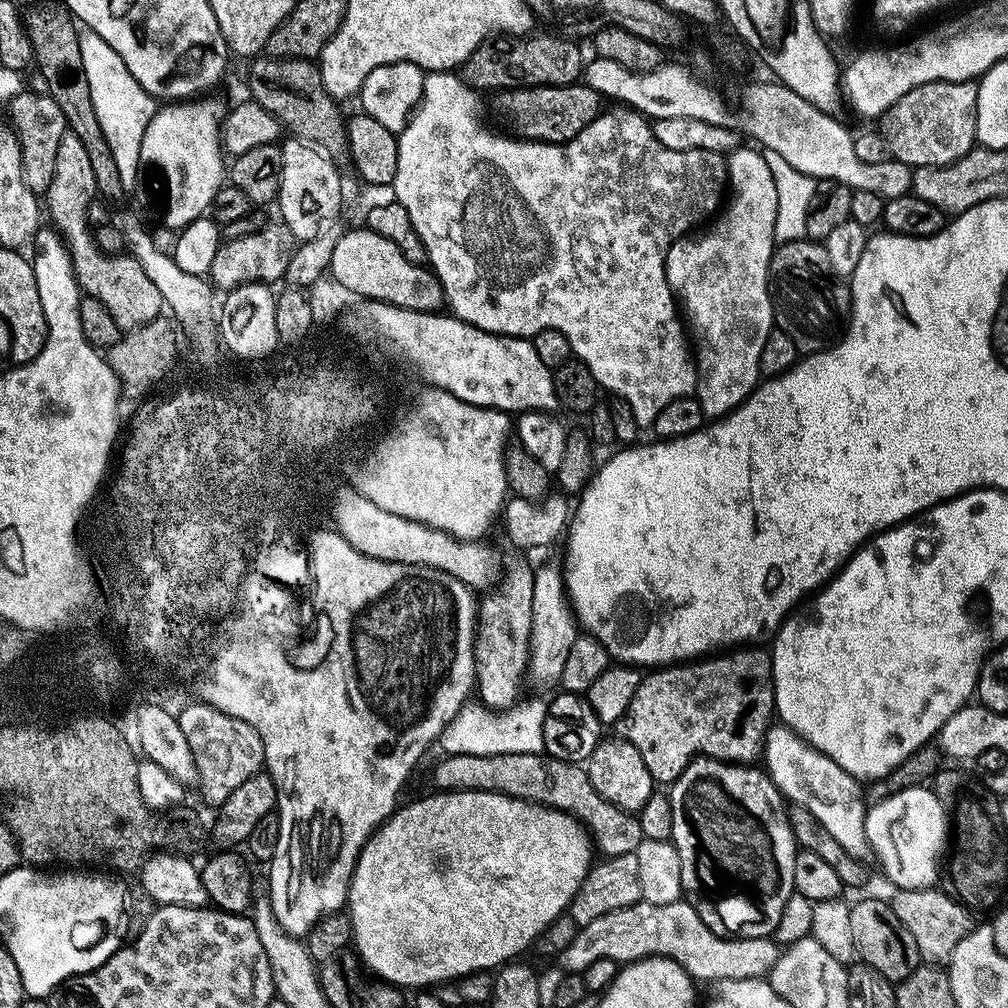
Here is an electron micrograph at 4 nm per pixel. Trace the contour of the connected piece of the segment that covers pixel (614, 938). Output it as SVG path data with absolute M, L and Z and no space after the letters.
M681 898L666 906L654 906L641 900L639 904L631 904L622 910L602 914L602 918L594 918L594 922L583 925L577 931L574 942L566 946L558 960L569 973L580 974L600 958L631 962L645 960L647 956L666 956L686 969L694 981L715 982L767 977L780 954L781 949L775 939L766 936L732 940L728 936L714 934L714 930L702 922L698 910Z

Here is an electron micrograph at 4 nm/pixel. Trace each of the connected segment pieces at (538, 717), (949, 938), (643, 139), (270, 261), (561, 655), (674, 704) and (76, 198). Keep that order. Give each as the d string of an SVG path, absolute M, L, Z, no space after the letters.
M544 698L523 699L516 705L507 709L505 712L495 712L493 709L485 707L484 704L473 703L464 705L459 715L454 721L454 730L443 732L440 735L438 746L441 747L443 753L452 755L460 754L504 754L504 753L534 753L539 755L544 750L543 726L547 716L549 701Z
M939 887L924 889L902 889L893 891L890 903L894 914L902 921L902 926L914 934L914 942L918 945L918 954L925 965L940 966L951 960L954 946L966 938L974 927L973 913L965 908L955 895L947 891L939 892Z
M455 71L427 73L416 111L409 116L408 124L398 134L398 170L391 183L391 187L396 188L394 198L406 206L406 214L410 214L410 222L414 222L418 238L422 238L422 246L428 255L427 263L444 288L444 298L451 315L476 328L506 336L531 338L544 328L566 334L573 357L592 371L597 385L601 389L609 388L613 397L628 402L639 425L652 425L654 418L658 418L661 410L674 402L674 398L691 396L696 391L694 352L678 311L678 301L668 285L664 263L675 240L689 235L693 231L692 224L703 225L721 207L728 187L727 159L721 153L701 148L670 150L662 146L658 138L654 138L651 123L627 106L605 109L580 134L562 144L521 142L511 135L495 136L480 121L480 99L481 93L469 88Z
M269 221L263 228L251 232L250 235L223 241L214 254L214 261L209 265L209 279L217 289L222 288L224 292L231 291L242 284L274 284L274 281L283 279L297 243L296 236L283 221Z
M559 563L544 564L535 569L534 598L532 599L532 647L530 649L530 676L536 680L559 681L570 648L578 635L578 621L564 587L564 574Z
M736 646L699 662L681 662L649 671L618 725L619 735L638 749L657 785L671 785L697 756L751 765L761 759L764 736L774 720L776 691L772 681L772 653L767 647Z
M69 130L65 131L62 142L58 142L58 158L54 158L54 178L46 193L47 219L48 216L52 219L49 220L51 227L64 237L76 281L80 283L80 292L84 296L98 298L98 302L102 302L102 306L110 310L114 322L118 322L121 330L138 328L161 315L165 307L163 296L135 257L129 254L107 256L96 245L96 240L88 229L88 207L97 196L94 169L90 166L89 155L86 154L81 139L76 138Z

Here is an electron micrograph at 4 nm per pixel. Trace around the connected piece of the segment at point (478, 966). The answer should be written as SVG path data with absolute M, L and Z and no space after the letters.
M436 790L433 791L433 796L424 796L421 800L412 800L408 805L397 807L396 811L372 833L372 837L364 843L364 848L360 851L358 862L354 866L354 874L352 881L348 887L348 903L346 905L346 913L349 922L352 924L351 943L354 945L354 951L360 957L360 963L375 979L384 980L387 984L394 984L401 990L428 990L432 984L440 984L451 982L458 979L460 976L468 976L472 972L487 972L489 970L499 969L501 966L515 961L523 954L527 948L531 949L538 937L542 934L542 930L546 930L546 926L550 926L550 922L554 922L554 918L565 915L569 911L574 894L578 890L578 886L582 886L582 882L586 878L589 868L594 863L594 845L591 836L588 835L587 828L580 823L576 817L571 816L569 812L560 812L557 808L548 808L544 804L531 804L529 800L515 800L512 796L504 796L500 792L466 792L463 790Z

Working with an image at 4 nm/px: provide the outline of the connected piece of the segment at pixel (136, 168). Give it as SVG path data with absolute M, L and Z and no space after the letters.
M87 30L79 33L82 65L85 66L86 79L90 86L90 96L93 99L94 111L98 123L105 135L106 142L113 152L117 167L117 178L122 182L135 181L140 171L140 147L142 134L146 134L146 126L156 113L157 101L126 70L126 62L114 54L114 50L98 34Z

